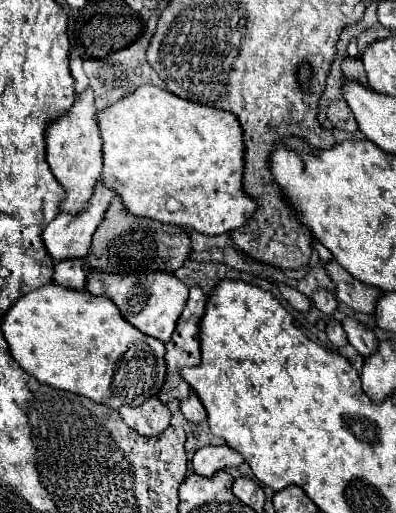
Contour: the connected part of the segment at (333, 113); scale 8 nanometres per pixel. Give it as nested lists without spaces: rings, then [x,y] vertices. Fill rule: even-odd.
[[[339,99],[339,101],[335,101],[335,103],[329,105],[327,117],[331,119],[333,127],[337,127],[337,129],[343,129],[343,131],[347,131],[347,133],[357,133],[357,131],[359,131],[357,121],[355,121],[349,105],[347,105],[343,99]]]

